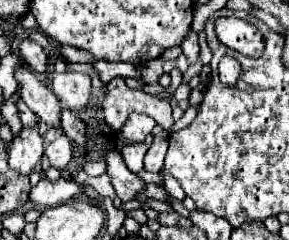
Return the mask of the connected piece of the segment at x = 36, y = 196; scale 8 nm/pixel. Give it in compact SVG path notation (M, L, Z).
M60 178L58 182L48 182L40 180L32 190L30 190L30 200L40 206L58 206L78 194L82 194L84 188L82 184L76 184L74 180L64 180Z

